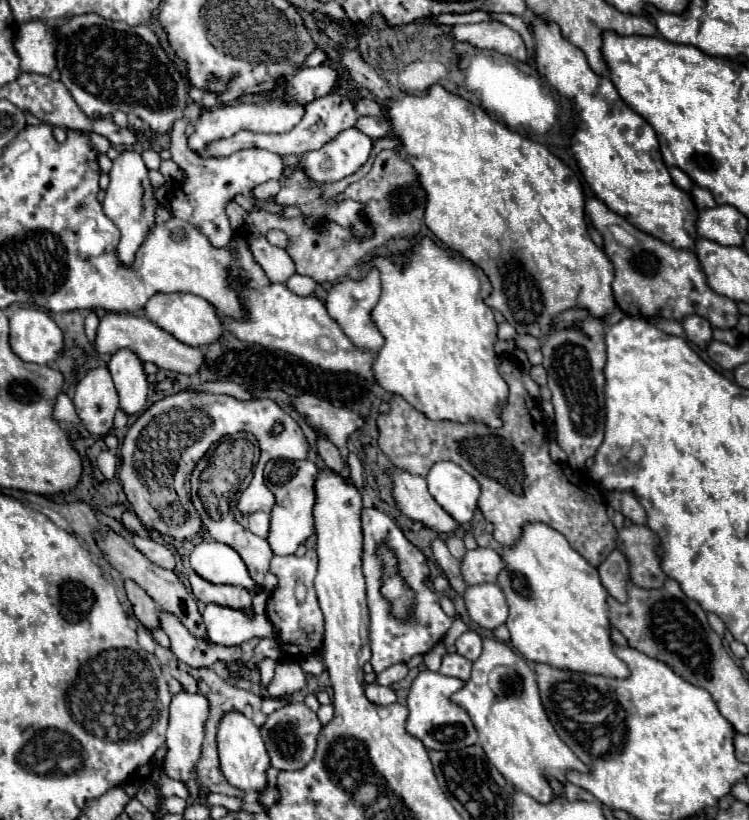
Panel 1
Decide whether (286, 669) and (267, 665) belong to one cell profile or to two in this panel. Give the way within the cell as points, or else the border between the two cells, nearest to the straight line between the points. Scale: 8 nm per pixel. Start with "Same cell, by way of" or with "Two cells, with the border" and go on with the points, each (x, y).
Two cells, with the border (266, 690), (268, 688), (268, 685), (273, 681), (273, 678), (275, 677), (275, 668), (277, 665), (277, 661)

